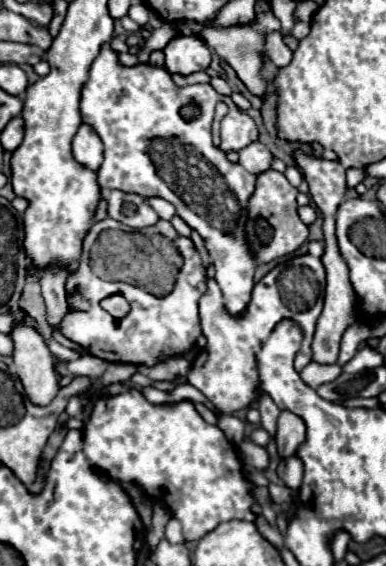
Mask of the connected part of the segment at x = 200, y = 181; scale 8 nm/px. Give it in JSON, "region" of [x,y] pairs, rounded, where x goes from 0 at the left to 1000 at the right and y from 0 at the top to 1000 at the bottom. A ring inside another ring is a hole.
{"region":[[[269,81],[259,99],[238,110],[233,138],[212,155],[207,198],[212,216],[233,219],[269,254],[269,286],[249,304],[254,329],[264,336],[347,339],[373,350],[415,346],[451,360],[456,378],[534,428],[591,555],[627,562],[627,548],[637,548],[648,537],[653,491],[663,477],[653,452],[642,452],[642,438],[632,438],[632,382],[663,311],[637,304],[622,290],[591,286],[585,269],[627,265],[632,258],[668,247],[668,226],[658,212],[627,198],[596,170],[565,166],[544,148],[461,155],[440,131],[409,117],[311,117],[295,88],[280,81]],[[570,177],[580,177],[596,194],[580,208],[580,240],[570,240],[575,251],[570,258],[554,258],[549,208]],[[487,184],[508,184],[518,191],[518,205],[503,212],[477,212],[466,205],[466,194]],[[399,247],[425,251],[430,258],[430,269],[409,279],[409,293],[389,272]],[[456,261],[482,269],[487,279],[508,279],[482,279],[482,314],[472,314],[472,300],[461,300]]]}

